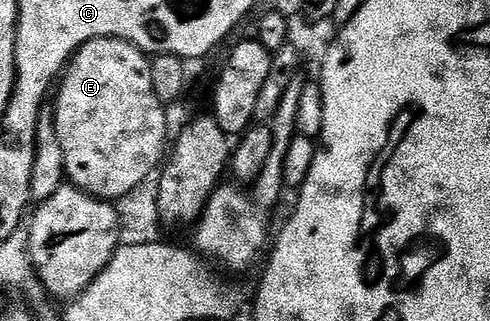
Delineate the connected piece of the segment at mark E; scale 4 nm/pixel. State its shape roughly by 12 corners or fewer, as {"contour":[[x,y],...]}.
{"contour":[[77,47],[55,92],[67,182],[117,201],[161,166],[149,56]]}

